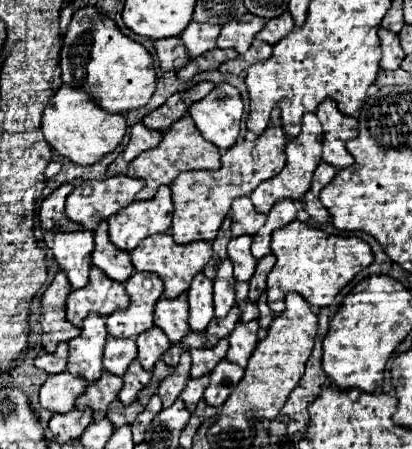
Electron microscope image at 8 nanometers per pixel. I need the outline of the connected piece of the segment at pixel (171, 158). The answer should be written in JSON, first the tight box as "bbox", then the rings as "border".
{"bbox":[128,114,220,200],"border":[[[186,114],[176,124],[172,124],[172,128],[168,128],[164,132],[160,146],[152,148],[148,152],[142,152],[136,160],[132,160],[132,164],[128,164],[128,176],[146,180],[146,186],[136,194],[136,200],[148,200],[156,194],[160,184],[170,186],[180,172],[186,172],[186,170],[218,170],[218,168],[220,168],[220,150],[200,134],[200,130],[196,128],[190,114]]]}

